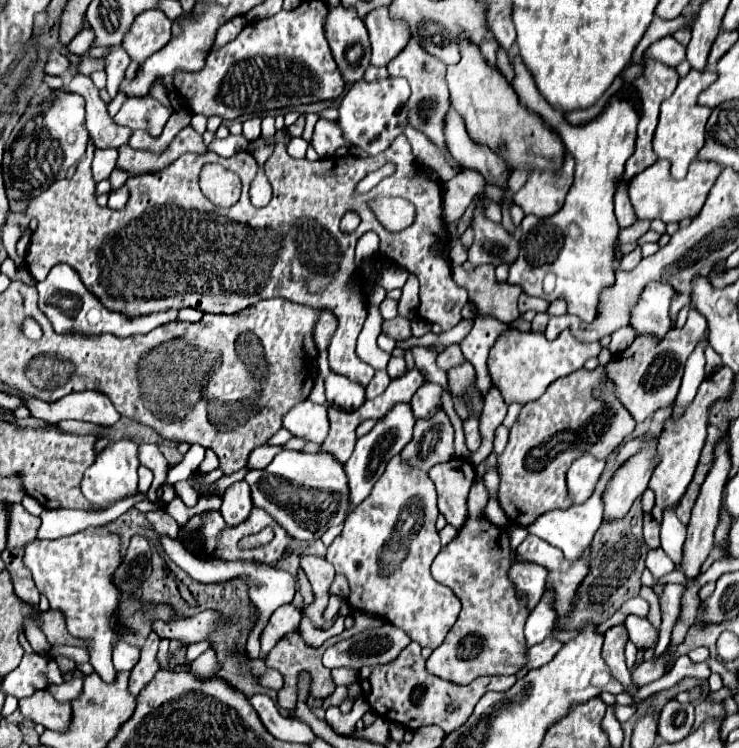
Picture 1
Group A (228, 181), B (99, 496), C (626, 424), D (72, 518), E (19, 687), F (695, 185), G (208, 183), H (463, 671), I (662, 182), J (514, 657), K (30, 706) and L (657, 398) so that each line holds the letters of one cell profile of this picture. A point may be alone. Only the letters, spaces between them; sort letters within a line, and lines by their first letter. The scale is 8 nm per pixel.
A G
B
C
D
E
F I
H J
K
L

